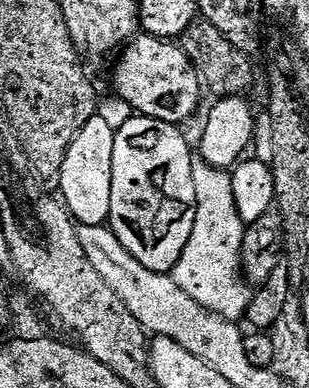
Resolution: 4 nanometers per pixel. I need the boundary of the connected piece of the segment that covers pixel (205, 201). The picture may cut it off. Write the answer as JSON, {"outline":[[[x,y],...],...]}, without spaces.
{"outline":[[[195,160],[192,164],[192,184],[196,184],[196,220],[192,224],[192,236],[188,236],[188,244],[174,265],[172,277],[196,304],[208,308],[221,318],[242,320],[246,317],[246,309],[250,303],[252,286],[244,277],[242,269],[242,241],[246,235],[247,223],[242,221],[236,208],[236,196],[232,194],[232,180],[225,170],[218,170],[207,162]]]}

